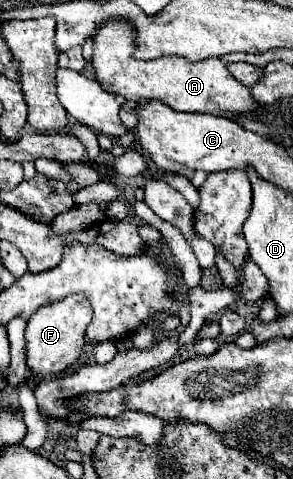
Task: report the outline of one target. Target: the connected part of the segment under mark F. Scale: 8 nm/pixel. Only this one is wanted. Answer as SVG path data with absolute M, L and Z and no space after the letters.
M72 294L60 302L42 306L26 326L26 366L34 374L60 374L78 362L84 350L84 334L92 320L92 306L80 294Z

